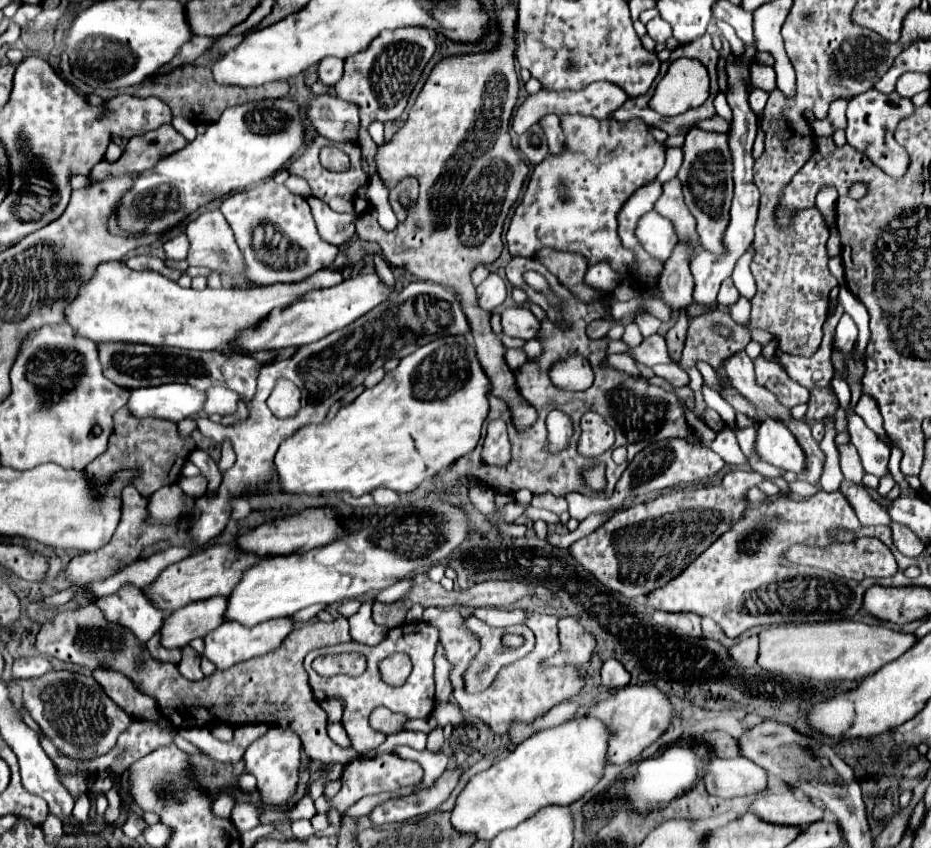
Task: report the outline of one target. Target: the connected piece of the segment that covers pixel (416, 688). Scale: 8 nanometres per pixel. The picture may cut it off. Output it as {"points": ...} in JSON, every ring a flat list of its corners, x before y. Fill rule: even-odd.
{"points":[[423,621,417,623,405,623,401,627,395,627,387,633,387,637,375,645,375,647,367,647,367,645,359,645,355,641,349,643,339,643,333,647,323,647,323,649,315,649,305,657,305,671,309,673,309,685,313,689,323,691,327,697,341,697,345,703,345,711,343,711,343,727,351,737,351,745,359,755,369,753,371,749,377,749,385,739,386,735,375,731,369,723,369,715,373,709,377,707,387,707,393,713,403,713,409,719,425,719,431,715,433,707,435,707,435,679,433,679,433,655,435,655,435,645,439,641,439,631],[341,651,359,651,367,657,367,671,359,677,347,677,347,675,333,675,333,677,321,677,315,673,315,669,311,667,313,659,319,655,327,655,327,653,341,653],[391,653,407,653,411,657,413,663,413,671,409,675,409,679,405,681,405,685,401,687,389,687,387,683,383,683,381,679,381,671,379,671,379,663,391,655]]}

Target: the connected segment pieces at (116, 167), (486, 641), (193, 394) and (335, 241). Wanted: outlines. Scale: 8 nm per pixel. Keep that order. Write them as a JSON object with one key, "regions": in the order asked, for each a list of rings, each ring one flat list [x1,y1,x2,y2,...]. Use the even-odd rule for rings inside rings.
{"regions":[[[163,125,155,131,147,131,143,135,131,137,121,159,115,163,101,161,89,175,89,179,105,181,109,175,127,175,127,173,143,173,151,169,159,159,183,149,187,145,185,137,179,135,171,125]],[[471,616,466,619,465,626,478,635,481,643,479,653,464,673,465,689,468,693,481,692,481,689,485,689,493,681,493,677,503,665,513,663,515,659,523,657,533,649,533,633,527,625,497,628],[505,633,519,633,525,639,525,643,519,649,509,649,501,643,501,637]],[[167,383,159,387,141,387,131,391,127,409,133,417,145,419,169,419,181,421,197,417,203,407,203,391,187,387,183,383]],[[313,195,307,197,307,203,313,211,321,239,325,239,327,243,331,243,335,247,343,247,353,237,353,233,355,233,355,217,353,215,337,213,325,201,321,201]]]}

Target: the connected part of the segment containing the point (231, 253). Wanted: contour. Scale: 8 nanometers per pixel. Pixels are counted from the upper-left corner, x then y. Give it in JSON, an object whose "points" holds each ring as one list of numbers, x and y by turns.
{"points":[[205,211,205,213,197,215,193,221,187,223,185,235,189,237,189,243,191,243,189,255,187,255,189,265,207,267,207,269,219,273,223,283,229,285,231,289,253,289,257,285,251,279,247,279,247,275,245,275,247,265,243,263,243,253,241,253,239,245,235,243,233,231,231,231,229,223,223,219,221,211]]}

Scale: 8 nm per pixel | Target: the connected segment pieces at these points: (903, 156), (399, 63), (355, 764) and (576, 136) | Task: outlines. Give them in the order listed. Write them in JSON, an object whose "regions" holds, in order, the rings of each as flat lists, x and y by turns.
{"regions":[[[877,89,861,93,855,99,851,99,849,107,847,107,847,129,845,129,847,143,851,147,855,147,857,151,861,151,863,155,867,155,887,175,899,177,907,171,909,155,907,155,907,151,903,151,903,147,899,147,893,133,897,129,897,123,901,119,913,115,913,111,915,111,915,105,911,103,911,99,901,97,897,91,887,93,887,95]],[[401,27,393,31,381,31,367,49,345,59,345,73,335,83,335,93,339,99,355,103,359,107,361,129,359,129,359,145,363,147,363,155,367,155,367,173,373,175,375,169,375,143,369,143,367,127,373,121,395,121,407,107,409,95,415,89,427,61,435,53,433,31,427,27]],[[379,753,375,759,359,757,359,759,353,759,351,763,345,765,343,775,341,775,341,791,329,801,319,797,315,801,315,807,317,807,317,813,327,813,329,807,337,807,341,813,345,813,345,809,351,807,353,803,357,803,361,797,391,793,401,787,417,787,421,783,421,779,423,779,423,769,419,767,419,763,401,759,395,753]],[[559,115,559,119,565,131,567,151,559,157,549,155,547,159,543,159,543,163,539,163,533,169,527,191,513,213,511,225,505,235,509,251,511,255,533,257,535,251,543,247,553,247,559,251,585,255,589,265,607,259,617,271,627,275,633,267,633,257,621,245,621,239,617,235,617,213,635,189,653,181,659,175,665,163,667,147,655,141,655,137,651,135,651,127,641,119,629,119,627,123,617,123,613,119,595,119,585,115]]]}

